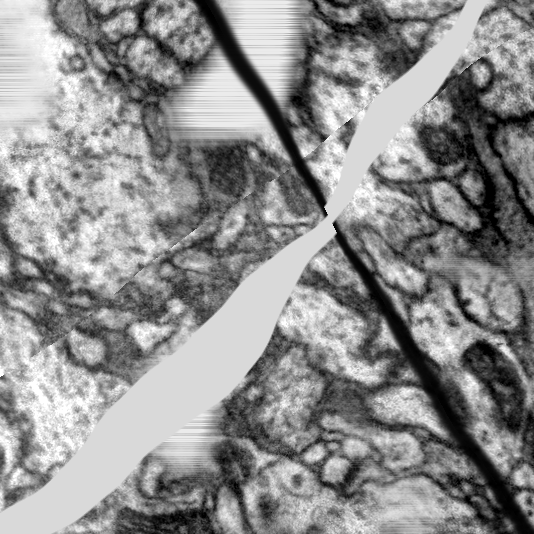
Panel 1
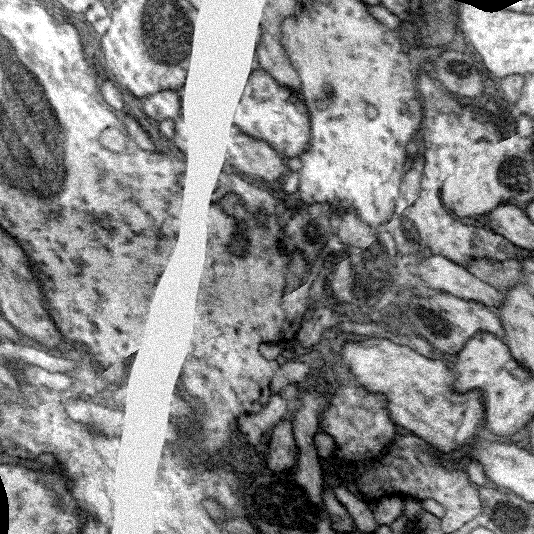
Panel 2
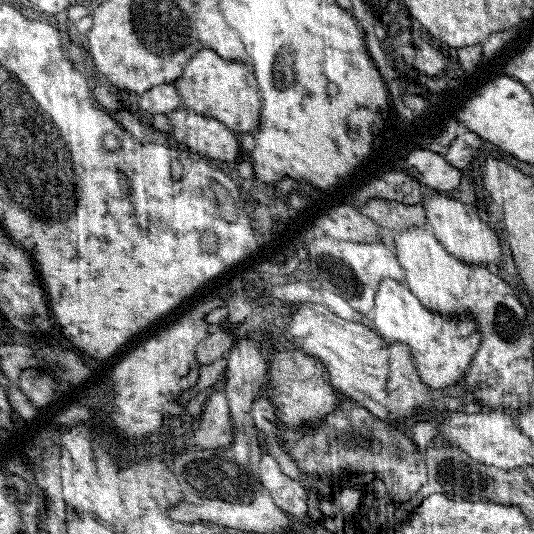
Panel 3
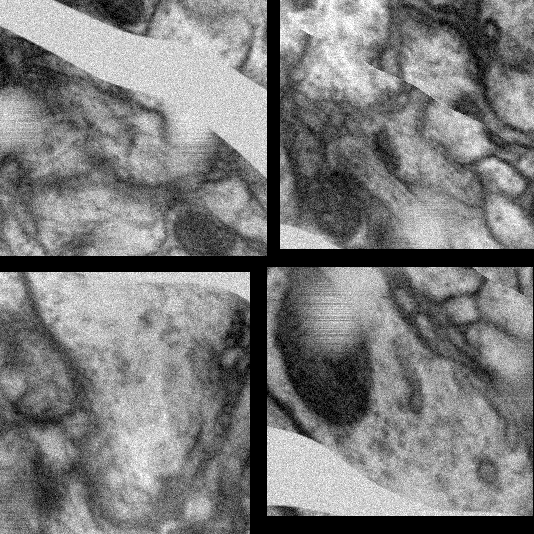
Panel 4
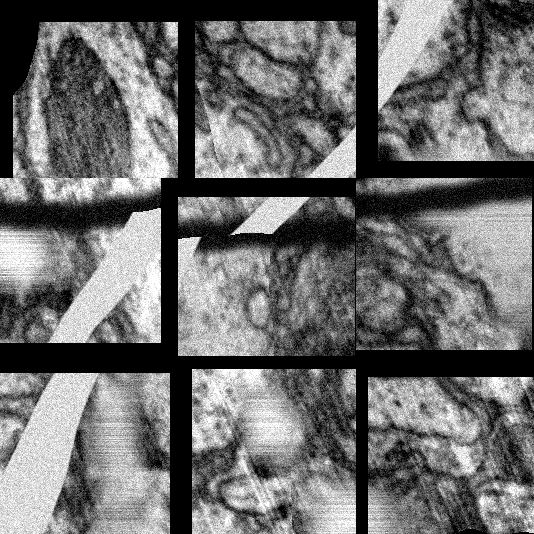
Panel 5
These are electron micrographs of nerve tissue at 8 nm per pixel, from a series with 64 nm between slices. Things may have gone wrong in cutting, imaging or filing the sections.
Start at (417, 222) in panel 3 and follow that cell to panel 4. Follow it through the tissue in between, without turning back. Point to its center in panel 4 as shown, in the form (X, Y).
(450, 208)

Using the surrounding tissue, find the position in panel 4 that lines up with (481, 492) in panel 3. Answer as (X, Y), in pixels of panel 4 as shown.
(219, 251)

